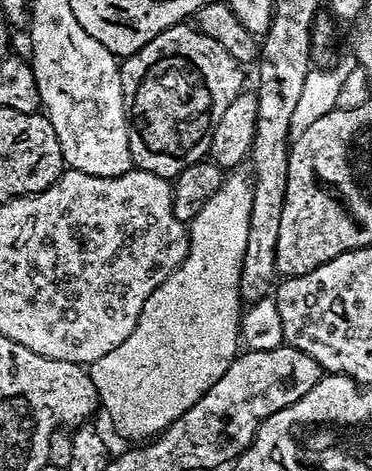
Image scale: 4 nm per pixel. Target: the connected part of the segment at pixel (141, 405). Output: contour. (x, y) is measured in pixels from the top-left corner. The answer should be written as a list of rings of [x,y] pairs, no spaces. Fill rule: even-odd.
[[[230,174],[223,179],[220,190],[216,190],[216,194],[212,194],[212,198],[208,198],[208,202],[204,202],[200,214],[196,214],[196,218],[189,221],[190,245],[184,262],[171,276],[164,278],[164,282],[160,282],[156,286],[156,290],[152,290],[152,294],[148,294],[148,302],[144,302],[144,310],[140,310],[140,318],[136,322],[132,334],[128,334],[128,338],[124,338],[124,342],[120,342],[120,346],[116,346],[116,350],[108,350],[108,354],[104,354],[104,358],[96,358],[96,362],[89,365],[88,371],[98,391],[101,407],[104,412],[106,408],[107,414],[110,415],[110,424],[114,427],[115,434],[130,440],[126,442],[149,441],[169,424],[176,422],[176,418],[180,418],[180,414],[184,414],[184,410],[188,410],[192,406],[196,406],[196,402],[200,402],[202,395],[218,381],[220,374],[224,374],[224,370],[228,370],[234,357],[239,355],[240,307],[238,308],[238,304],[240,305],[240,297],[238,287],[240,286],[240,262],[244,262],[244,246],[248,246],[248,218],[252,214],[252,190],[254,186],[247,177],[245,180],[242,176],[234,175],[238,174]]]

